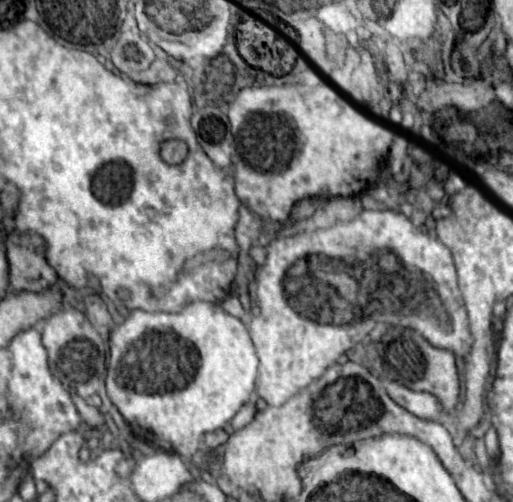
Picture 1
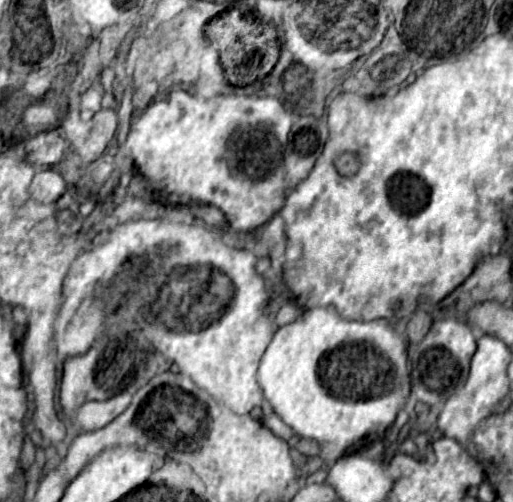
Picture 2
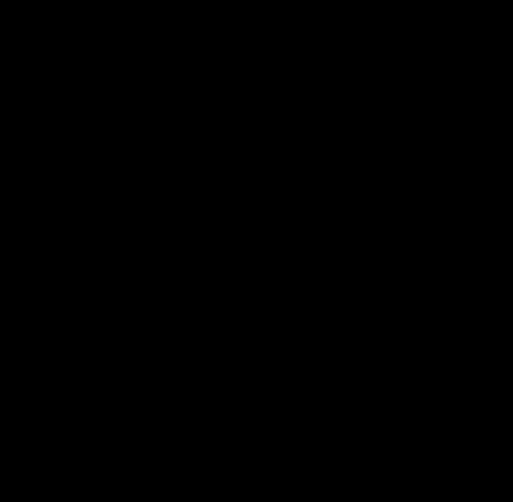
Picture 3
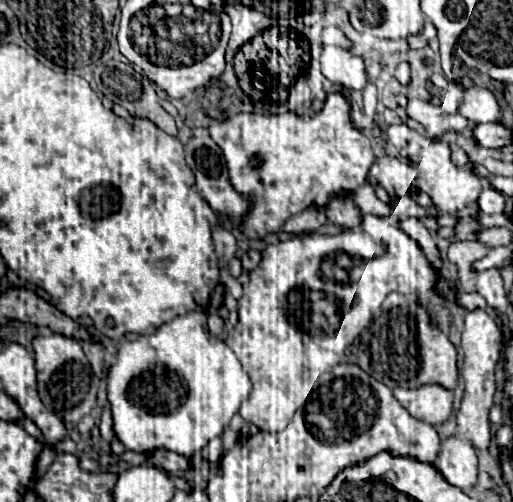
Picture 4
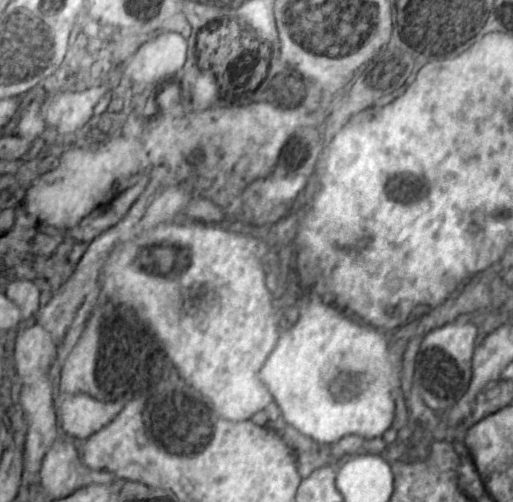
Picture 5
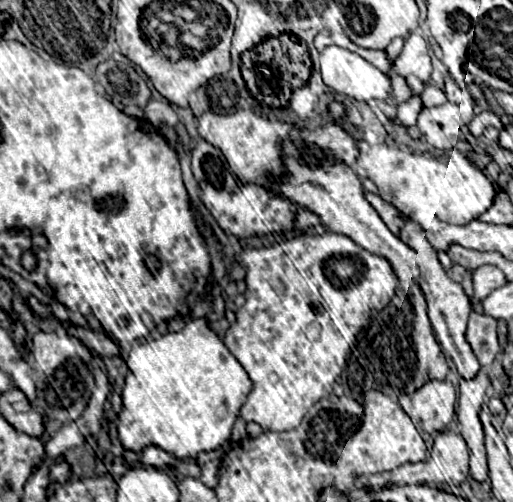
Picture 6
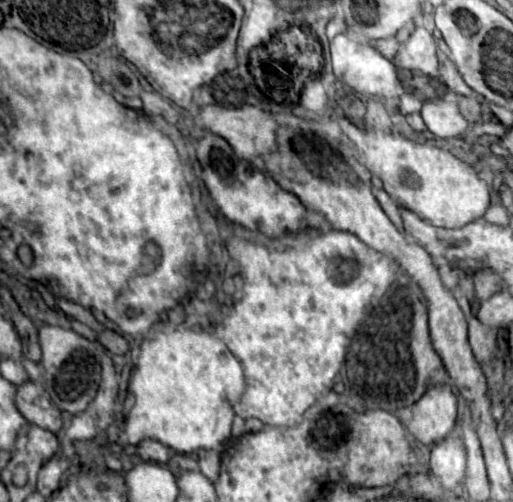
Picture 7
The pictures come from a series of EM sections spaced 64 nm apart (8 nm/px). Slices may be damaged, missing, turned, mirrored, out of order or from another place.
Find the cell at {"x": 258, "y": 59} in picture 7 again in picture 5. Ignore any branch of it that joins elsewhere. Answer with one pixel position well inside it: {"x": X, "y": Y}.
{"x": 238, "y": 60}

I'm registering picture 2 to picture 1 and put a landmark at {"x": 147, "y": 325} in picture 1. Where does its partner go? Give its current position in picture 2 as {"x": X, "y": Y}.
{"x": 370, "y": 333}

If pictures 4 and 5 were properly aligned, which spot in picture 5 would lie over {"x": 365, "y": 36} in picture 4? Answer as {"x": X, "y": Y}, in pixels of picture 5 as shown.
{"x": 142, "y": 24}

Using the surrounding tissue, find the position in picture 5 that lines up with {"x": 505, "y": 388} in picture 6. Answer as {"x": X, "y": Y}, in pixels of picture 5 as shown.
{"x": 4, "y": 397}

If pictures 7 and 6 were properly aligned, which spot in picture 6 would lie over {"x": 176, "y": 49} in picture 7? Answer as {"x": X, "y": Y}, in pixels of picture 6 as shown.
{"x": 175, "y": 49}

